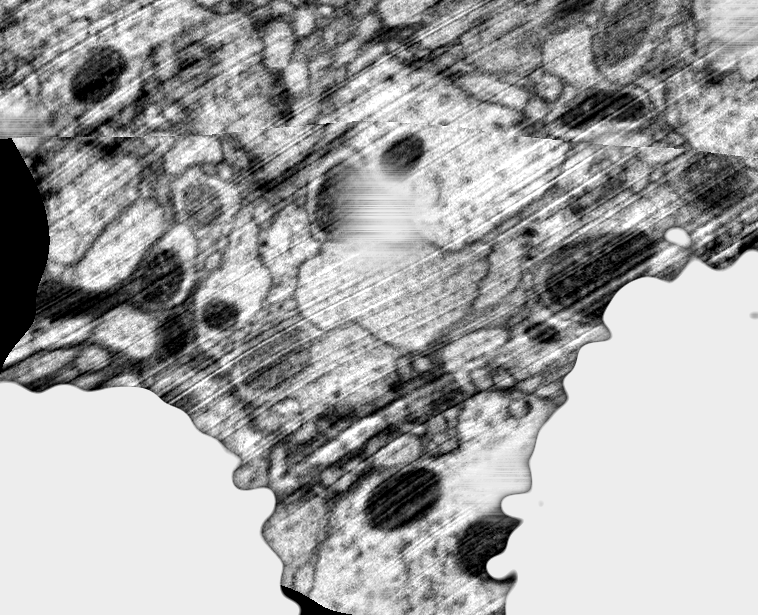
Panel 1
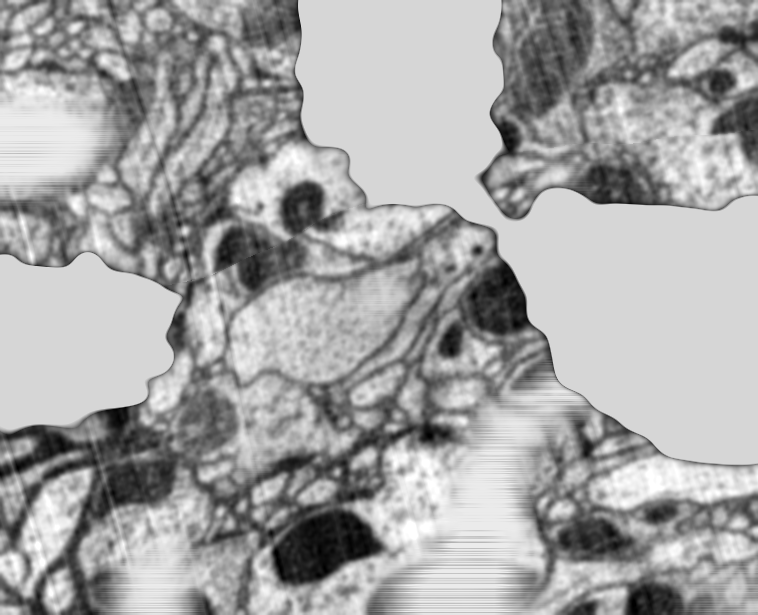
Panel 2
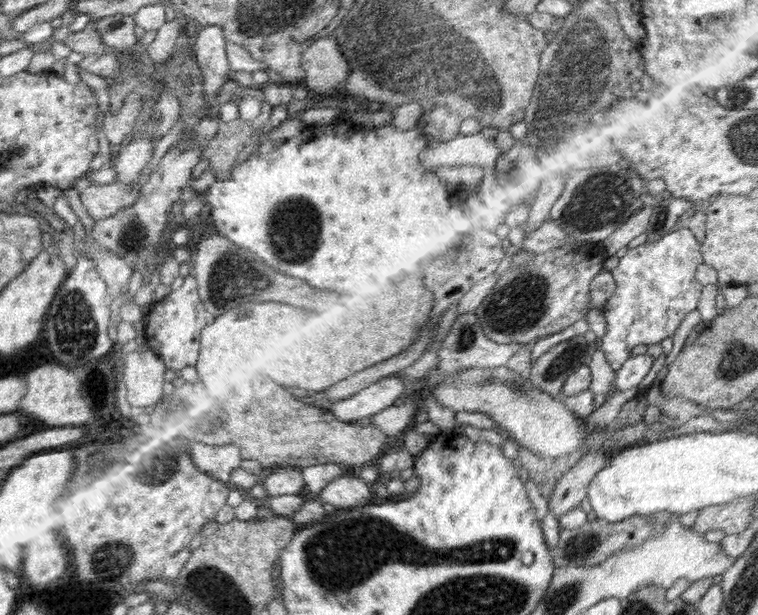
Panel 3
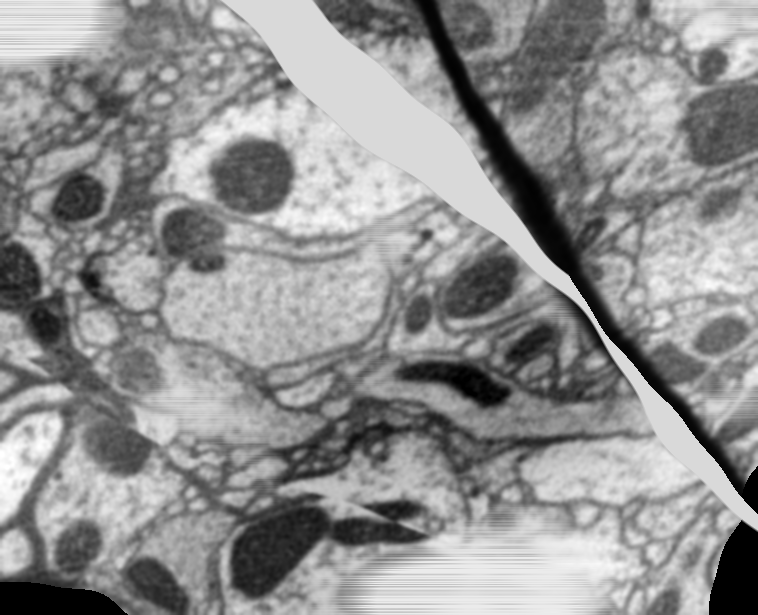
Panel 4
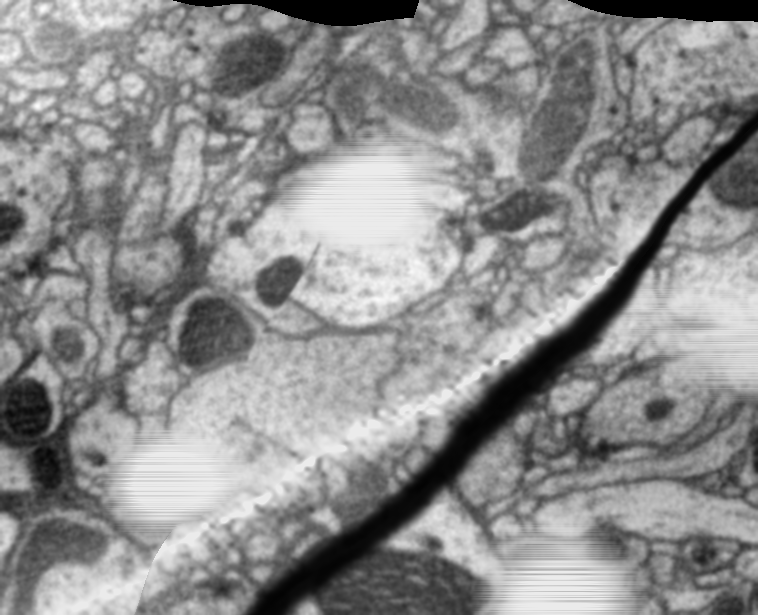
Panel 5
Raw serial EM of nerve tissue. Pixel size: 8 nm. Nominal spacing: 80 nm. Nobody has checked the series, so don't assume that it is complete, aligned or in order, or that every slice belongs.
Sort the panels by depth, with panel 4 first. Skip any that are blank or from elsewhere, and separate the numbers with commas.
4, 3, 2, 5, 1

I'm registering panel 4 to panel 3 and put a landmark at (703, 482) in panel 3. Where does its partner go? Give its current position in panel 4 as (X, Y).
(647, 479)

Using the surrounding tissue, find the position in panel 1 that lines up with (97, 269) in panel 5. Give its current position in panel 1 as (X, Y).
(191, 125)

